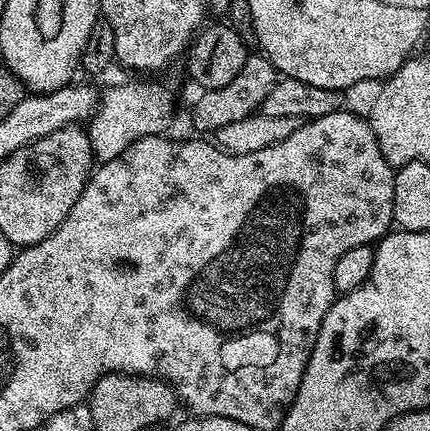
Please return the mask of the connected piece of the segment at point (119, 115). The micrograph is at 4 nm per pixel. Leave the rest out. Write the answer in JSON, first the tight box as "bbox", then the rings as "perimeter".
{"bbox":[87,82,173,163],"perimeter":[[[125,82],[102,93],[87,129],[93,157],[98,163],[115,160],[135,140],[152,134],[164,135],[173,118],[173,94],[157,82]]]}

